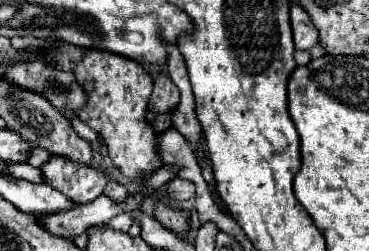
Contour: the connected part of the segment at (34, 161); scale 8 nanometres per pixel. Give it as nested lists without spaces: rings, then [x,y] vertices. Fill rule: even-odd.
[[[35,147],[35,149],[31,151],[31,161],[29,161],[29,165],[43,167],[49,159],[51,159],[51,153],[47,153],[47,149],[43,149],[43,147]]]

